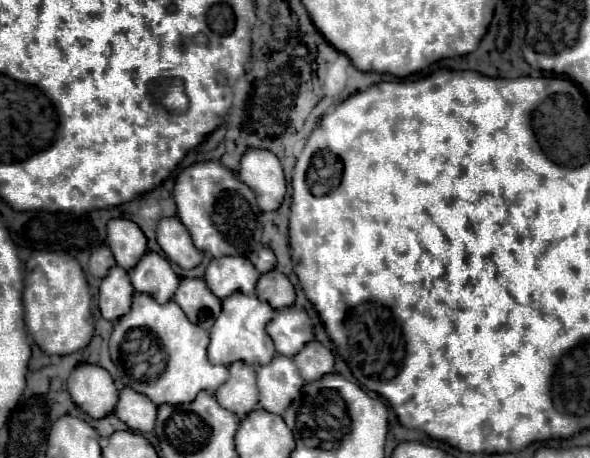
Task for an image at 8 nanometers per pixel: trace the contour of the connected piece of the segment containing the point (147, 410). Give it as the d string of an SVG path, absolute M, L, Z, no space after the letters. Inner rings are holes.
M123 388L115 406L115 414L135 432L151 432L155 426L157 406L133 388Z

